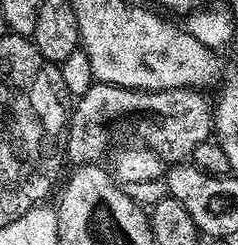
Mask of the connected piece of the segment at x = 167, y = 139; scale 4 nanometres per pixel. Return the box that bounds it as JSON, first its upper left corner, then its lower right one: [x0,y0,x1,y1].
[64,81,214,164]

